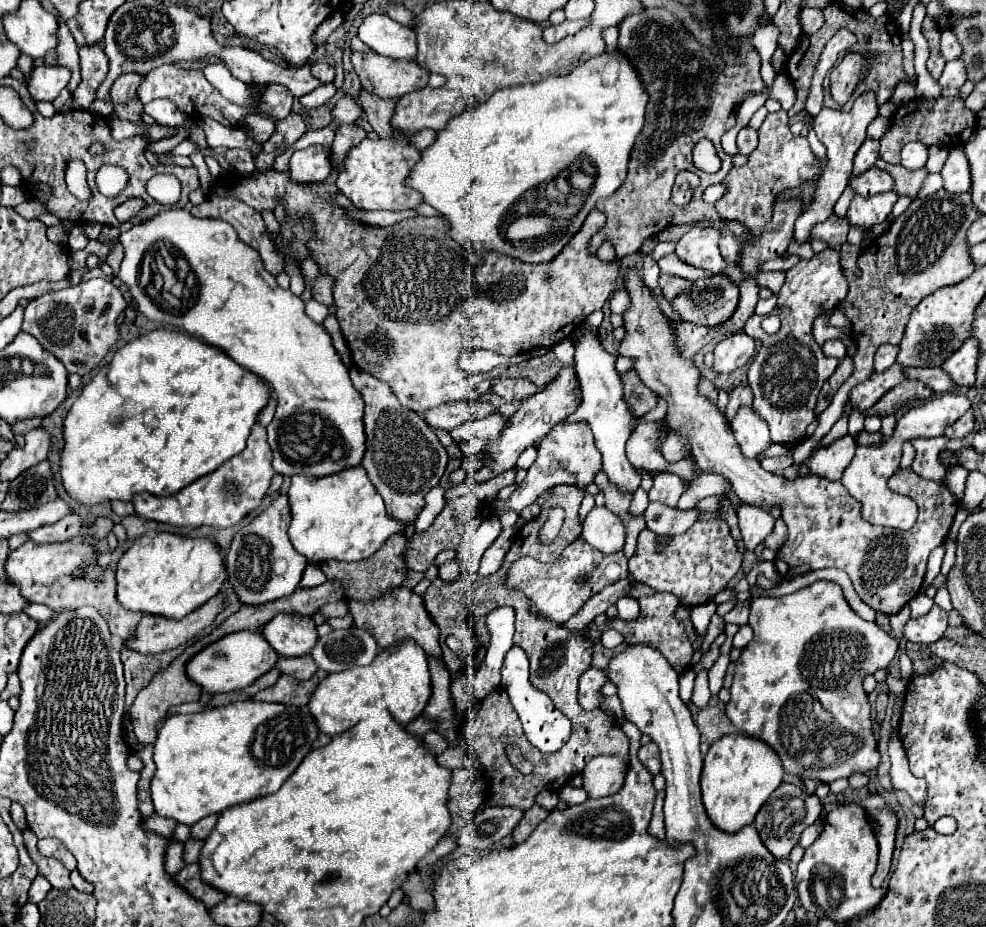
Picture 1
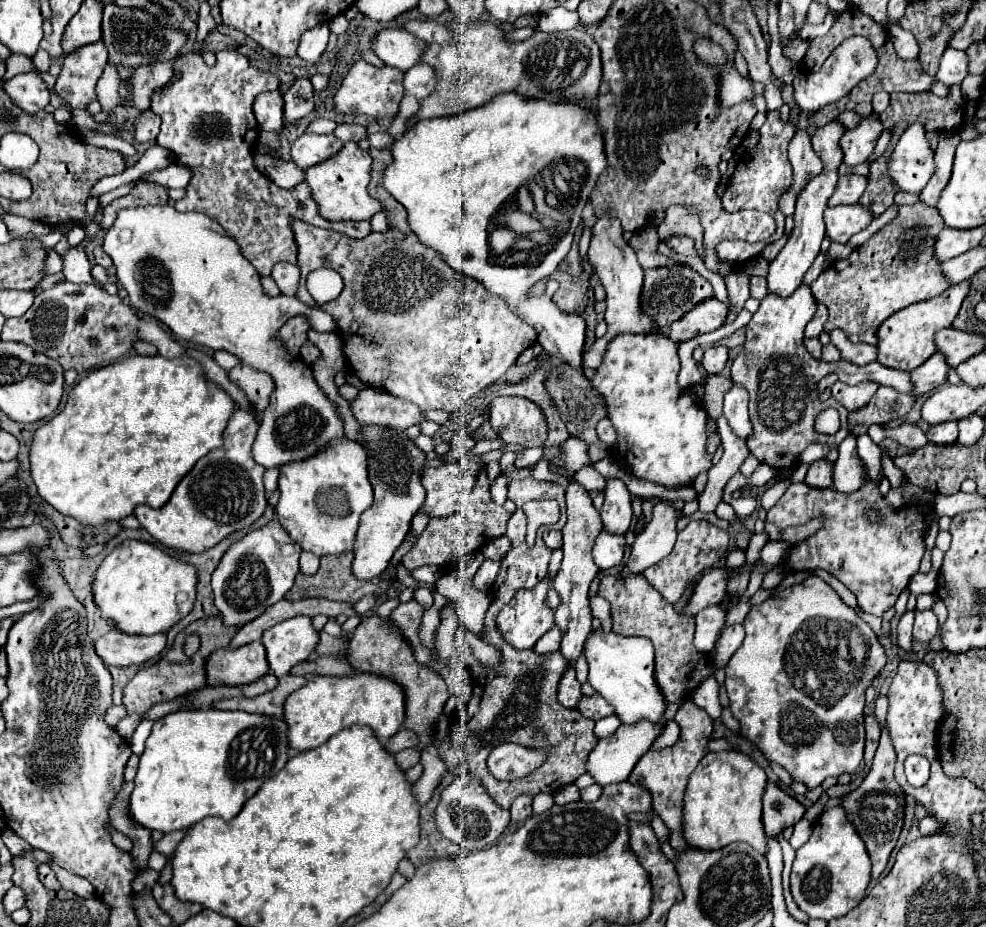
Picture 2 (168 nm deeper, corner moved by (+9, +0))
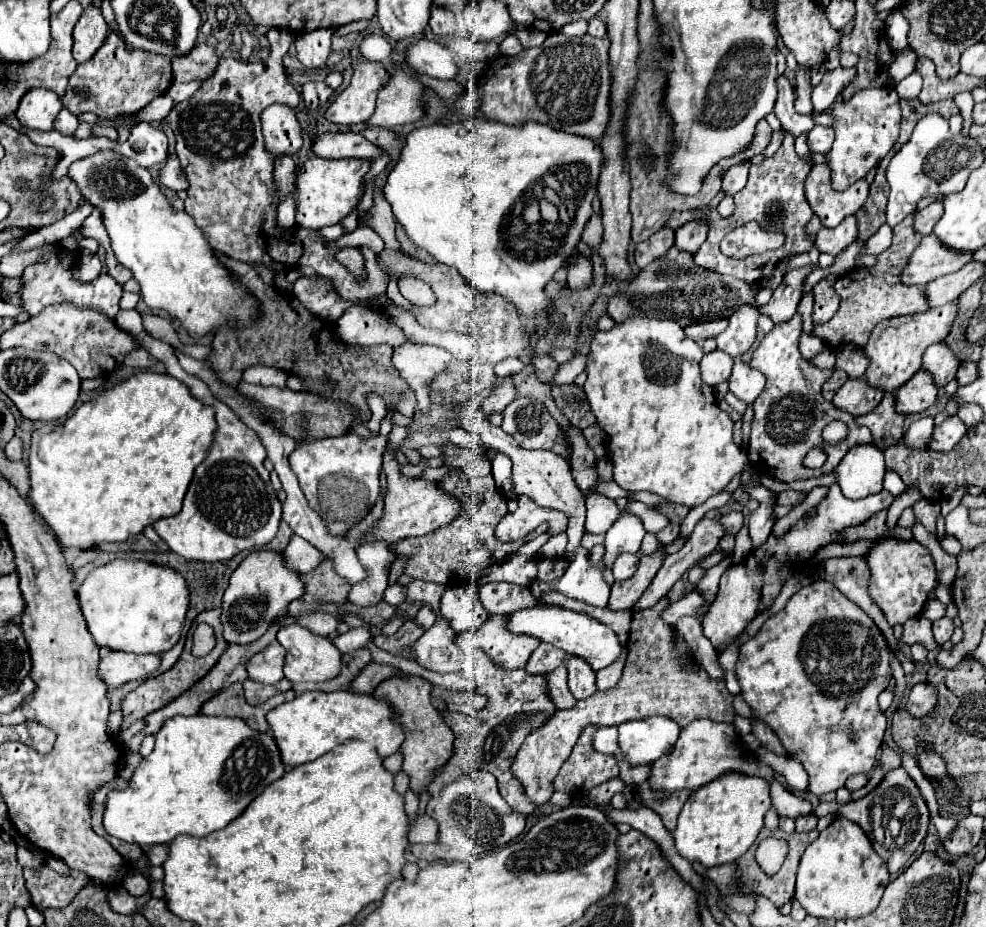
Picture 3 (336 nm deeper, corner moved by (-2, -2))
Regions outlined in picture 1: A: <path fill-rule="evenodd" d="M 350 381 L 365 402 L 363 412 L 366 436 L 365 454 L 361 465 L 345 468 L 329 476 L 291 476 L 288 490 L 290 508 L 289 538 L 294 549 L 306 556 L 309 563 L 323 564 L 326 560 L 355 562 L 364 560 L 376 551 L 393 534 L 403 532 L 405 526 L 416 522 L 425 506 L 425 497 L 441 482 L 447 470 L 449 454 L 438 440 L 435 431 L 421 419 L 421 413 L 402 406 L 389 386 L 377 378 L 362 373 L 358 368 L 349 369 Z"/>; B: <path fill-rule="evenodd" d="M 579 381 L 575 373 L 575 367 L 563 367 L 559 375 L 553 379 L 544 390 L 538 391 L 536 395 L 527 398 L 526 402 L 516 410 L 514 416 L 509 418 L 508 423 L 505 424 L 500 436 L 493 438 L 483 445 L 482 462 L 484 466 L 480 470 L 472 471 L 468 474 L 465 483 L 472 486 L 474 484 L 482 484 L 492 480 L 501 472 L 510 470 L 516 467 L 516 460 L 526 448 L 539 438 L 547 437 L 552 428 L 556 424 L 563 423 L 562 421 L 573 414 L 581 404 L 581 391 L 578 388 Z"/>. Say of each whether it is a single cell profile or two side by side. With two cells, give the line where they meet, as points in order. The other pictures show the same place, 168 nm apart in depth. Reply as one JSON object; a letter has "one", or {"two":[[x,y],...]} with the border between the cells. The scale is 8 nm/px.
{"A":{"two":[[361,464],[369,481],[383,500],[386,513],[404,527]]},"B":"one"}

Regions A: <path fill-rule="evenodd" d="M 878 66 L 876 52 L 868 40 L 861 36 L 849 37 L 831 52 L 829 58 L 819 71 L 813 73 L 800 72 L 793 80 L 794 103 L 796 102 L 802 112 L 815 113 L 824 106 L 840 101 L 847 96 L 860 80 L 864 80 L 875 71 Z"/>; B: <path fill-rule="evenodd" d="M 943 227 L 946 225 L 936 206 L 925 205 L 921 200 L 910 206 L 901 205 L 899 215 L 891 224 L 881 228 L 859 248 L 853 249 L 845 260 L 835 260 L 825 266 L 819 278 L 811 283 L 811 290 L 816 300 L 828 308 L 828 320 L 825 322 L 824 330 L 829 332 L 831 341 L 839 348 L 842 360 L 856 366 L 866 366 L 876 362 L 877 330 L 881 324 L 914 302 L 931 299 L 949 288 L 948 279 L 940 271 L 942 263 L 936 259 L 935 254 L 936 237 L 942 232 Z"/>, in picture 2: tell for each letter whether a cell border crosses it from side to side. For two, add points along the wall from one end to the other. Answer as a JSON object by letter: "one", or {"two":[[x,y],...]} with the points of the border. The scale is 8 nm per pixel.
{"A":"one","B":{"two":[[828,331],[838,327],[854,343],[864,342],[875,345]]}}

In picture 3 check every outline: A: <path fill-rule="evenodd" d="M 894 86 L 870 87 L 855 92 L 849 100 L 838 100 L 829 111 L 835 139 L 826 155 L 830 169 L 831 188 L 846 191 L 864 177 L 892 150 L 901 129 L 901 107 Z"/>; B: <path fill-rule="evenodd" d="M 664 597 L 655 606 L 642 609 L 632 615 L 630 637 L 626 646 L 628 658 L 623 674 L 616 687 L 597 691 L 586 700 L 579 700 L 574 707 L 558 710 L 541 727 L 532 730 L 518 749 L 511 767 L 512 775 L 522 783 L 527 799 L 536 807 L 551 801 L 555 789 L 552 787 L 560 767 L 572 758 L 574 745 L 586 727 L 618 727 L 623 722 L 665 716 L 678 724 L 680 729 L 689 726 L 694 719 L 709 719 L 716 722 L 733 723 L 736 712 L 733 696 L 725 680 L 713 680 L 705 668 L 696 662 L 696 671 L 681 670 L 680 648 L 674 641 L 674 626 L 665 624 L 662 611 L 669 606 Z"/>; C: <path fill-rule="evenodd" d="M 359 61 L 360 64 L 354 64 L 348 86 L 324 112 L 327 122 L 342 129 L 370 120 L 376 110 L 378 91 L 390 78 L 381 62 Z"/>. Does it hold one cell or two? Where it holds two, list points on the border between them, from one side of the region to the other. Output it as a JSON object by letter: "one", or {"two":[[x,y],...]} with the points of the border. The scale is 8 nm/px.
{"A":"one","B":"one","C":"one"}

